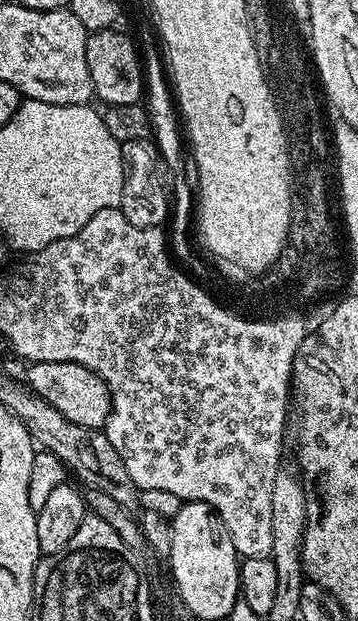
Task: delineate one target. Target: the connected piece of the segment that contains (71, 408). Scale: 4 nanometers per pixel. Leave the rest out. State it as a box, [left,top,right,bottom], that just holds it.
[25,361,110,429]

